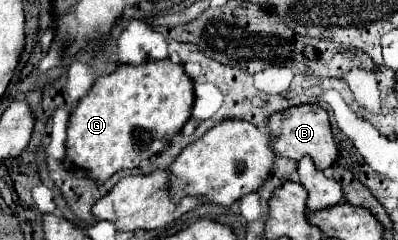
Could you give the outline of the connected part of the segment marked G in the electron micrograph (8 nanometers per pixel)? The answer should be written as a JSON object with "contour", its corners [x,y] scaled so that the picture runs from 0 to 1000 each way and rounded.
{"contour":[[[407,246],[357,271],[296,271],[286,304],[246,321],[226,388],[181,463],[166,654],[256,763],[291,713],[337,704],[352,671],[412,629],[477,496],[482,438],[487,346],[452,263]]]}

